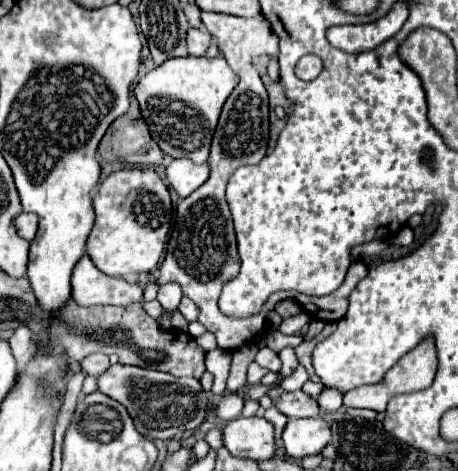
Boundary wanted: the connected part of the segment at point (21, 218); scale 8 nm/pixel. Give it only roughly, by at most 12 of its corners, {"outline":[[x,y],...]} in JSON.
{"outline":[[21,212],[15,218],[17,234],[33,240],[37,216]]}

